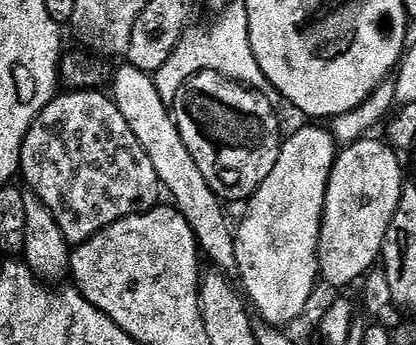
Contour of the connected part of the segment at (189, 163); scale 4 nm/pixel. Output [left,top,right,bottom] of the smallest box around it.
[113,63,236,274]

